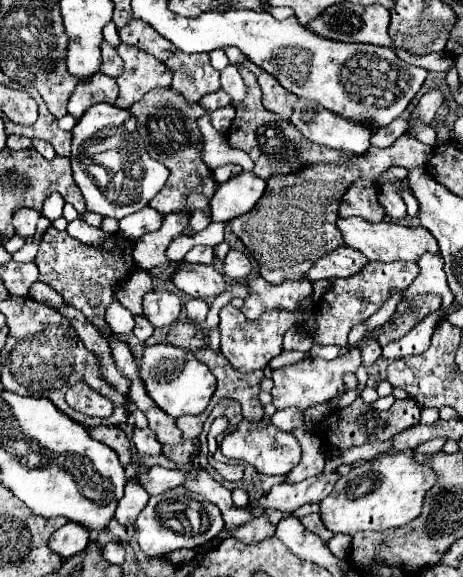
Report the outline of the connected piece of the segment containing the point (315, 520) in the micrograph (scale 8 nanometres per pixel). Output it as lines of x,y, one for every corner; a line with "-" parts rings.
308,514
308,516
304,516
304,518
302,518
302,524
304,524
306,528
310,528
316,536
320,536
324,544
328,544
328,540
334,536
334,534
324,526
320,514

